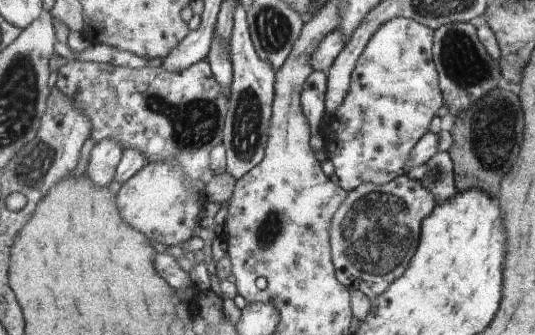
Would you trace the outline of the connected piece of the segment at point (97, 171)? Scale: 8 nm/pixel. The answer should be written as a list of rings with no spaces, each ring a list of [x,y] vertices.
[[[113,138],[101,140],[92,148],[86,172],[97,188],[107,188],[113,182],[123,149],[124,145]]]

